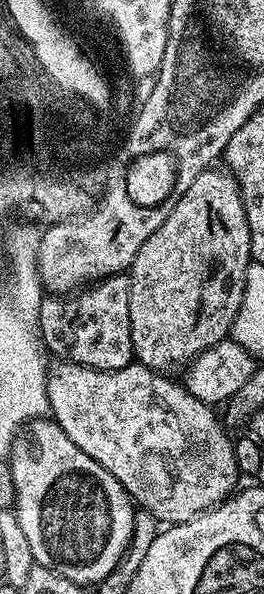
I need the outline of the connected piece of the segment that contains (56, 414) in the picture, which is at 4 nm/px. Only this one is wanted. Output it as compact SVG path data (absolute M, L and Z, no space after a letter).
M61 361L57 363L54 369L52 366L48 370L47 376L49 378L47 383L49 413L52 420L56 421L60 429L67 431L67 439L71 439L71 443L75 443L75 447L79 447L79 451L91 455L91 459L95 459L95 463L99 463L104 469L111 471L111 475L115 475L115 479L119 479L119 483L127 490L134 502L140 508L146 509L151 515L155 515L158 522L178 525L184 521L190 521L193 517L199 516L200 513L205 513L208 509L214 509L221 502L229 500L231 494L238 488L239 474L237 472L235 451L233 450L234 438L225 434L226 426L218 414L218 418L213 414L216 413L214 406L204 405L202 401L195 399L195 395L188 393L184 384L177 382L176 385L175 382L171 381L173 379L170 376L148 369L147 366L140 363L128 365L122 369L108 370L88 369L85 365L73 365L69 361Z

